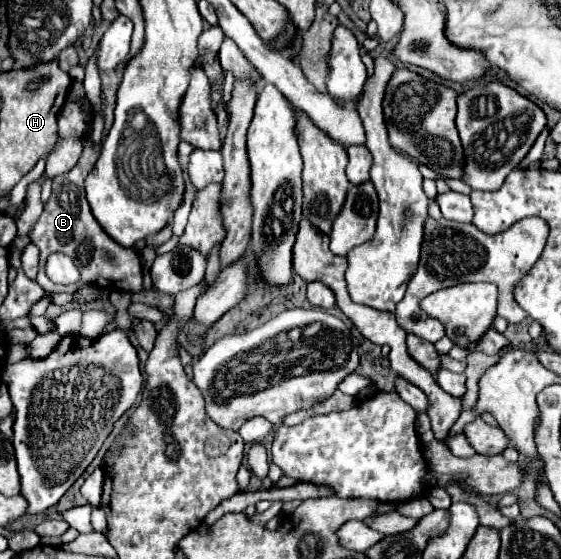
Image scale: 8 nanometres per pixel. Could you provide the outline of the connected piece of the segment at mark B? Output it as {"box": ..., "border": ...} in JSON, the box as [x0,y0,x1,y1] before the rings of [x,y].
{"box":[29,143,143,293],"border":[[[91,143],[89,147],[83,149],[79,163],[71,171],[53,179],[51,199],[45,203],[45,209],[43,209],[39,221],[35,223],[33,231],[29,233],[31,241],[41,249],[41,269],[39,269],[37,283],[43,281],[43,267],[45,267],[47,255],[61,251],[75,261],[75,265],[81,271],[83,283],[93,283],[107,291],[139,293],[143,289],[139,253],[135,249],[125,249],[119,243],[115,243],[111,237],[107,237],[105,231],[95,221],[95,217],[89,209],[89,203],[85,199],[83,179],[89,175],[95,161],[99,159],[99,155],[101,155],[101,143]]]}

